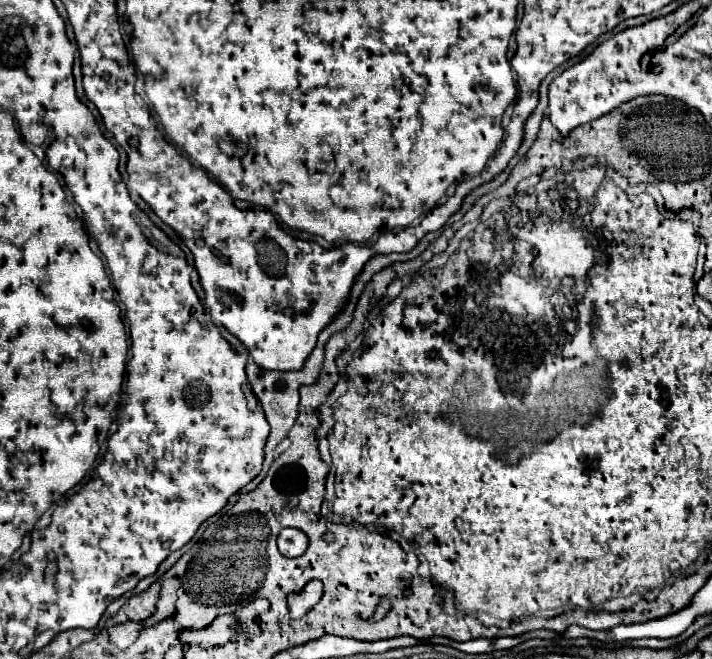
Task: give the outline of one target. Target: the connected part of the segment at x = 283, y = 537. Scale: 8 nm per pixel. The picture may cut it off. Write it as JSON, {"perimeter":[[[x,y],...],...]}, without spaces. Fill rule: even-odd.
{"perimeter":[[[285,528],[279,538],[277,538],[277,546],[279,552],[287,558],[297,558],[307,550],[307,536],[301,530],[293,530],[293,528]]]}

